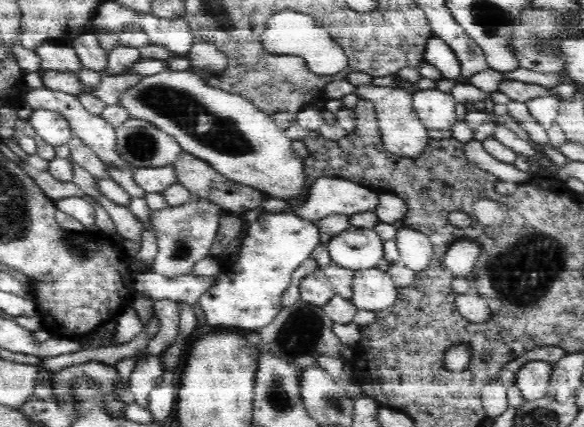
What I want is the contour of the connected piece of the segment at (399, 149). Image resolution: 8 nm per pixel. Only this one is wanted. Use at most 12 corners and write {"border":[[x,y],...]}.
{"border":[[365,84],[383,146],[419,157],[430,141],[409,89]]}

